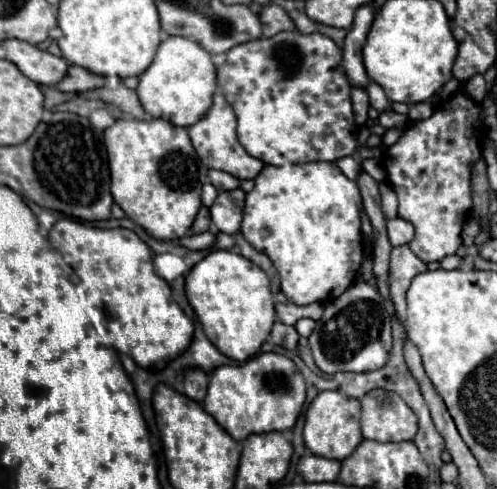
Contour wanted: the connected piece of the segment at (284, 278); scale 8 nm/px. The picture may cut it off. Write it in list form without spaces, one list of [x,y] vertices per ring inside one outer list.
[[[327,161],[287,163],[281,167],[265,165],[255,177],[255,187],[245,197],[241,235],[273,261],[281,277],[281,289],[291,303],[329,303],[357,279],[363,261],[359,187],[347,179],[335,163]]]

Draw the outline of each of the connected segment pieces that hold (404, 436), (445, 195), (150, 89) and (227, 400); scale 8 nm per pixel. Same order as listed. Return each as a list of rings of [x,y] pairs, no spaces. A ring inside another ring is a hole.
[[[373,389],[361,399],[361,431],[373,441],[409,441],[417,433],[417,415],[391,391]]]
[[[457,93],[443,111],[433,113],[425,121],[413,123],[395,145],[387,149],[387,177],[391,187],[399,197],[399,217],[413,223],[415,237],[409,243],[411,251],[421,257],[425,263],[441,261],[447,255],[453,255],[461,241],[461,227],[465,217],[471,211],[471,165],[481,159],[481,123],[479,107],[473,107],[473,101],[463,93]]]
[[[167,37],[161,41],[153,63],[141,73],[137,95],[143,109],[151,117],[171,121],[179,127],[191,127],[211,107],[211,97],[217,87],[215,65],[211,55],[187,37]]]
[[[259,353],[239,365],[223,365],[211,373],[203,409],[235,439],[243,441],[251,433],[291,429],[305,403],[305,379],[295,363],[279,353]]]

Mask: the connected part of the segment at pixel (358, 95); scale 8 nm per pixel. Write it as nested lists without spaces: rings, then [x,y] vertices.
[[[351,87],[351,101],[353,101],[357,125],[365,125],[367,123],[367,109],[369,109],[367,91],[363,87]]]

